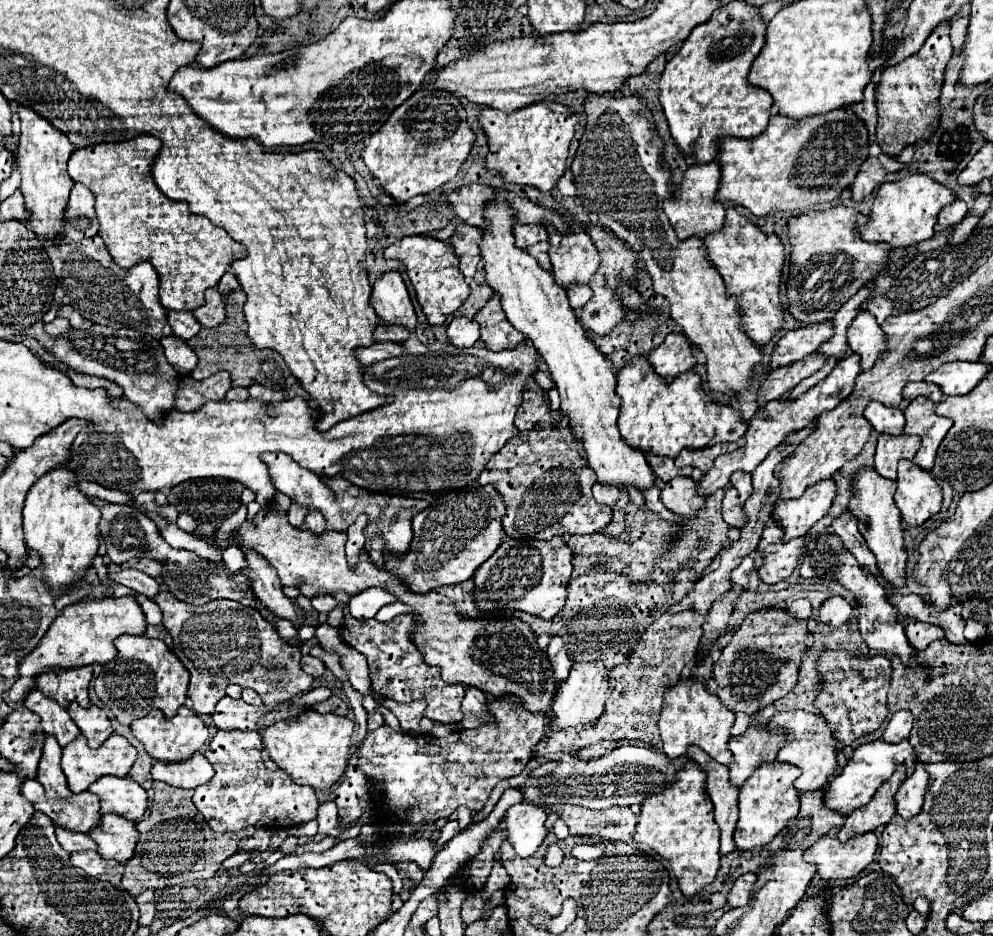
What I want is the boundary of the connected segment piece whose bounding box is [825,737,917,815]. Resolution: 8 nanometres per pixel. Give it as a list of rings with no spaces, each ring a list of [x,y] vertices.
[[[881,737],[881,739],[875,739],[871,743],[865,743],[865,745],[855,749],[853,757],[843,767],[843,771],[829,783],[827,793],[825,793],[825,805],[829,805],[831,809],[835,809],[839,813],[849,815],[857,807],[871,801],[875,791],[881,787],[881,783],[885,783],[895,773],[897,767],[903,767],[907,771],[907,775],[911,775],[915,769],[915,765],[913,765],[915,761],[917,761],[915,751],[911,749],[907,739],[903,739],[901,743],[887,743]]]

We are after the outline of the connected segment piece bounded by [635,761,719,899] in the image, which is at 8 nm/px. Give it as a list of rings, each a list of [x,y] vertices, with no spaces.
[[[689,761],[671,789],[659,797],[649,797],[641,805],[641,819],[635,829],[635,841],[655,849],[671,863],[681,893],[691,899],[699,895],[717,875],[719,869],[719,827],[713,819],[713,805],[705,791],[705,773]]]

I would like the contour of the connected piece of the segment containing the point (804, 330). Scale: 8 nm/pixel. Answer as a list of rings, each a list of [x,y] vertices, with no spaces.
[[[831,319],[787,331],[779,339],[779,343],[771,355],[771,367],[775,369],[775,367],[783,367],[783,365],[789,365],[793,361],[803,359],[805,355],[817,351],[831,337],[833,337]]]

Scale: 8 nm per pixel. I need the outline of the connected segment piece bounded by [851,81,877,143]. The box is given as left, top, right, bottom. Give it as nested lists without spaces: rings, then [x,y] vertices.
[[[871,81],[867,87],[865,87],[865,93],[863,93],[863,101],[859,103],[853,103],[851,109],[863,117],[863,121],[867,123],[867,129],[871,129],[871,143],[875,141],[875,127],[877,127],[877,107],[875,107],[875,83]]]

